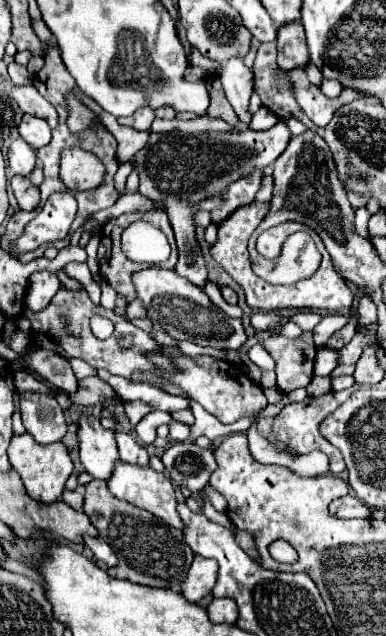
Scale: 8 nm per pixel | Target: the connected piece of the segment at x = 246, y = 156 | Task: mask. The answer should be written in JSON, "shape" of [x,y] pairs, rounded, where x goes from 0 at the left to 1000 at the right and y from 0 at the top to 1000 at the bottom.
{"shape":[[[733,190],[692,206],[588,206],[588,209],[391,209],[386,225],[350,247],[360,256],[360,303],[391,316],[412,316],[433,325],[443,357],[453,363],[464,410],[453,426],[469,436],[484,436],[495,445],[521,451],[536,442],[536,420],[521,398],[521,388],[505,373],[505,335],[510,329],[495,319],[567,307],[598,288],[624,278],[650,275],[661,266],[681,266],[744,234],[754,222],[754,206]]]}

